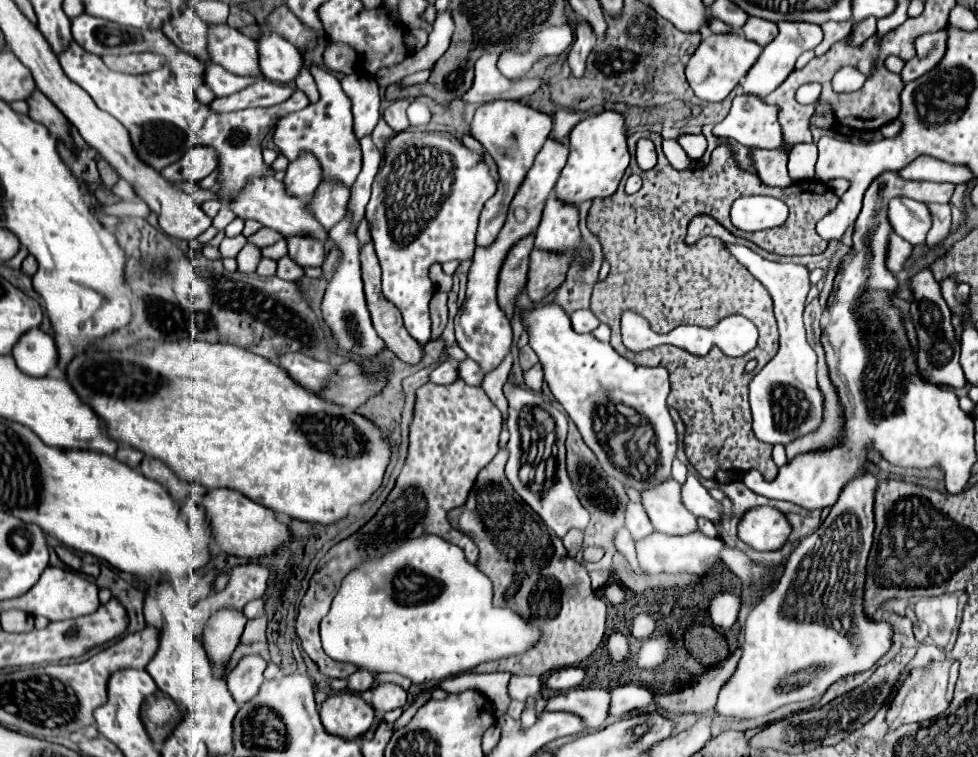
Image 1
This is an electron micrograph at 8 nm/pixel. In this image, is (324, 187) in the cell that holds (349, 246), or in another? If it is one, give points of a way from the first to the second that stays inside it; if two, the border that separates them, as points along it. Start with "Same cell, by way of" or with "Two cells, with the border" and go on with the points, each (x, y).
Two cells, with the border (328, 232), (330, 232), (338, 223), (340, 223), (340, 221), (343, 221), (348, 213)

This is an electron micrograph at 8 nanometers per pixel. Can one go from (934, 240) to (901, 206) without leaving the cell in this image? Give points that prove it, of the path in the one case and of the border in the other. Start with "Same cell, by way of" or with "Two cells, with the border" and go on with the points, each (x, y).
Two cells, with the border (925, 201), (925, 204), (927, 205), (928, 211), (931, 213), (932, 218), (932, 226), (930, 232), (928, 233), (925, 243)

